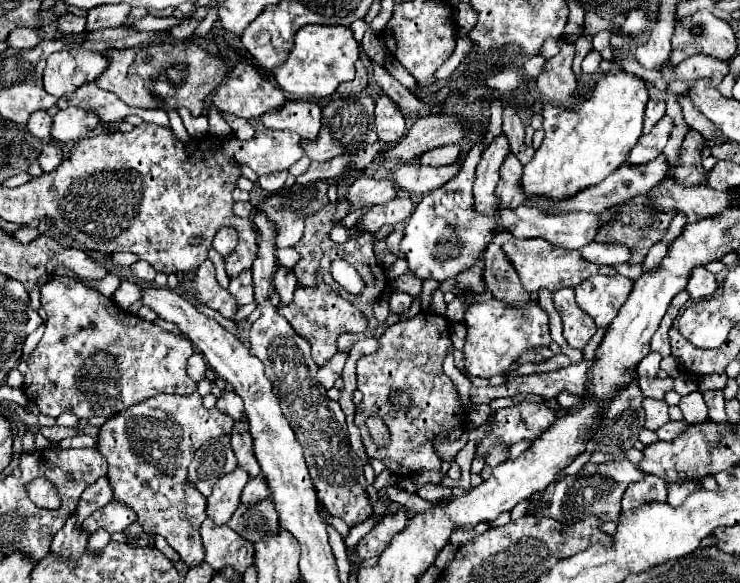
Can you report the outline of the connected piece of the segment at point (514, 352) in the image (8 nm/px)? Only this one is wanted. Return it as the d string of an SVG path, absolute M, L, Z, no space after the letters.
M497 298L487 302L475 302L465 314L465 326L465 370L481 378L487 378L487 374L505 374L523 352L547 348L553 342L549 332L549 316L537 300L527 300L521 304L507 304Z

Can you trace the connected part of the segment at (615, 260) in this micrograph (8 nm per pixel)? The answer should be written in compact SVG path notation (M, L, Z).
M591 242L589 246L581 248L581 254L589 258L589 262L597 264L623 264L631 260L631 250L625 244L603 244L603 242Z

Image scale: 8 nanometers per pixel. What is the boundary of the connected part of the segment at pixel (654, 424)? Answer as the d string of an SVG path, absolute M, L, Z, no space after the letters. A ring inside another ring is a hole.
M645 398L645 416L647 416L647 430L659 430L663 424L669 422L669 406L665 402Z

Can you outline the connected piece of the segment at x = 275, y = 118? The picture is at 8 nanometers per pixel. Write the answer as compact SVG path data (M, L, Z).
M291 100L275 114L263 114L261 122L271 130L289 130L303 140L313 140L321 128L321 108L309 100Z

